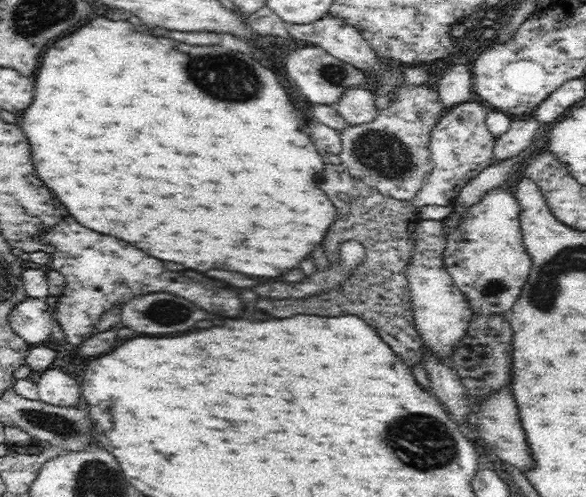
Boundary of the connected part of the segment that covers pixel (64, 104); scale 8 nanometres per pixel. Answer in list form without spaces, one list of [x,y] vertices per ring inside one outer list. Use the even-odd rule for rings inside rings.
[[[97,17],[91,27],[83,27],[73,37],[57,41],[57,45],[49,49],[41,61],[35,81],[35,99],[23,113],[23,131],[31,143],[31,155],[39,179],[61,199],[61,203],[81,225],[125,239],[157,259],[183,263],[189,269],[227,269],[251,277],[281,275],[299,267],[299,263],[313,251],[313,247],[323,241],[329,225],[335,219],[333,203],[315,181],[315,175],[323,171],[325,163],[309,135],[299,129],[299,119],[289,100],[289,91],[285,91],[285,87],[275,81],[271,69],[255,61],[250,53],[232,51],[219,44],[191,47],[167,37],[137,33],[129,21],[109,21],[105,17]]]

